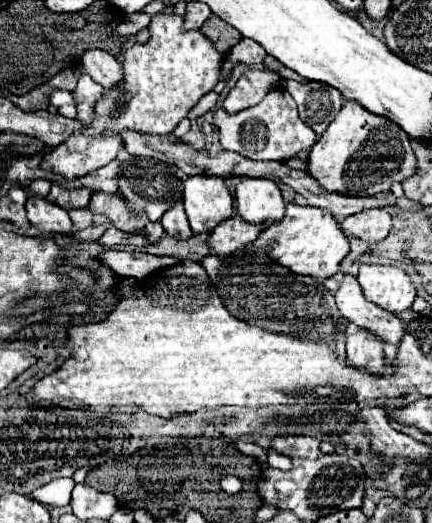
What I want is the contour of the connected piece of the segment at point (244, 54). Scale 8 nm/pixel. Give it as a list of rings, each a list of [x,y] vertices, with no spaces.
[[[241,38],[239,44],[229,50],[229,56],[227,56],[225,62],[223,62],[221,78],[229,78],[233,66],[235,66],[237,62],[243,62],[243,64],[253,66],[253,64],[261,64],[263,58],[265,58],[265,50],[263,50],[257,42],[253,42],[251,38]]]

